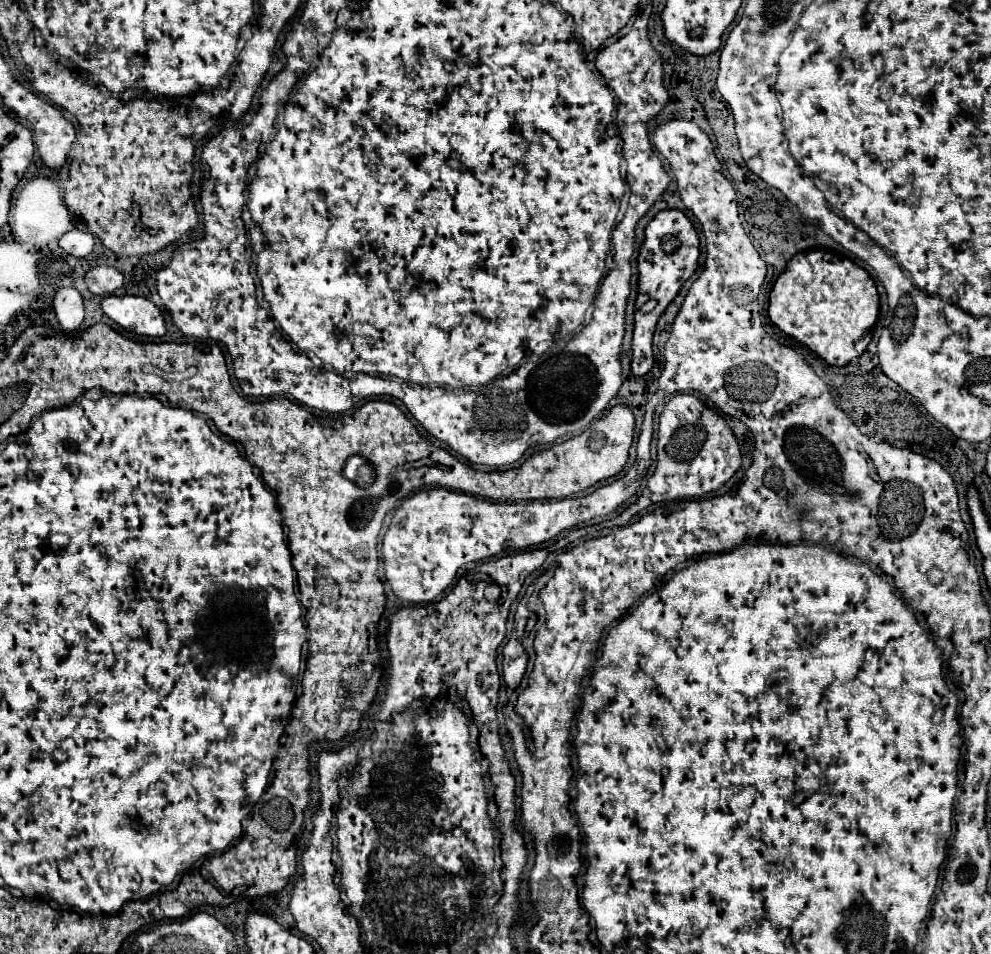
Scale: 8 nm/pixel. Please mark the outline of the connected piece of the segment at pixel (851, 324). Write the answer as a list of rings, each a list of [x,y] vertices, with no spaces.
[[[829,249],[797,253],[775,281],[769,297],[771,321],[823,357],[829,365],[837,367],[847,365],[865,351],[877,313],[879,293],[871,275],[849,257]]]

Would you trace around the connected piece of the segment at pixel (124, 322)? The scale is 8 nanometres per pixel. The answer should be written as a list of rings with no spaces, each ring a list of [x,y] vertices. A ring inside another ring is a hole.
[[[109,295],[101,301],[103,313],[113,319],[123,329],[129,329],[145,337],[163,337],[165,335],[165,317],[163,311],[143,297],[117,297]]]

